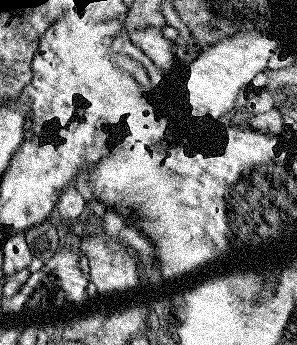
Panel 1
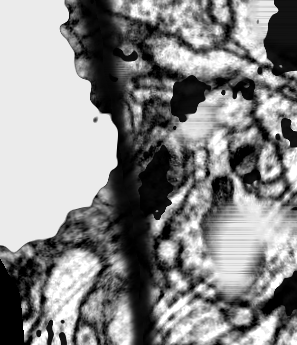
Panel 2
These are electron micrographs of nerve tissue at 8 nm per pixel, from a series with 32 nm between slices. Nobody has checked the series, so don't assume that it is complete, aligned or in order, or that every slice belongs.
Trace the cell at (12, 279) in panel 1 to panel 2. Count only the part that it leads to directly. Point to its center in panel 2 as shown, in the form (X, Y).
(271, 190)

